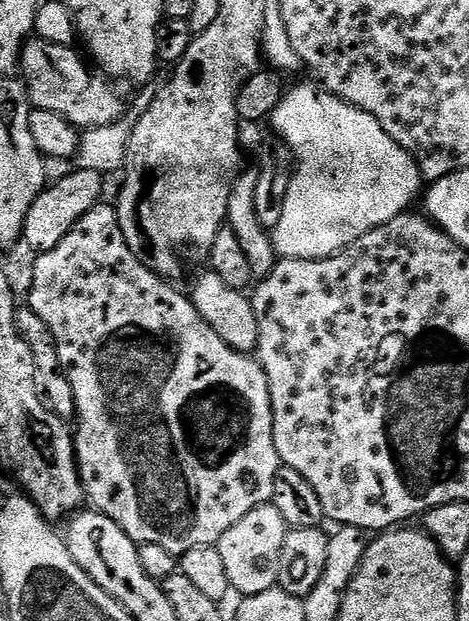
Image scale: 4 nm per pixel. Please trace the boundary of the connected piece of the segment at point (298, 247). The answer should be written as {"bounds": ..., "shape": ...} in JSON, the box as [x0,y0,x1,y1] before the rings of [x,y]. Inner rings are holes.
{"bounds":[270,82,422,259],"shape":[[[307,82],[297,87],[289,86],[270,116],[270,124],[276,130],[273,132],[287,143],[294,156],[282,224],[284,247],[282,243],[278,251],[280,259],[329,259],[331,255],[345,251],[351,243],[358,241],[358,237],[405,214],[422,191],[416,159],[406,153],[370,113],[342,101],[315,82]]]}

